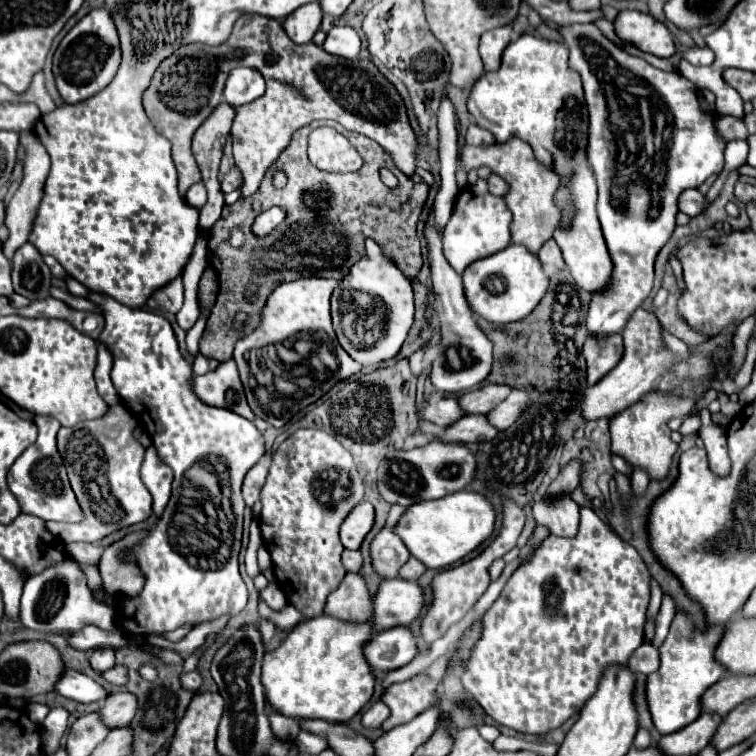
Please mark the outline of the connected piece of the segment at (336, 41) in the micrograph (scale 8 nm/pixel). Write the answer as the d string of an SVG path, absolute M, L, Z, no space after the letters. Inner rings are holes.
M333 26L327 34L323 50L343 58L357 58L361 52L361 38L351 26Z

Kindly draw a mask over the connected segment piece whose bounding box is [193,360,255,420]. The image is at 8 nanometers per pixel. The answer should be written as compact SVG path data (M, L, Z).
M233 360L219 364L219 368L209 374L195 376L193 390L205 404L227 408L247 420L255 420L255 414L245 400L243 384L239 380L237 366Z

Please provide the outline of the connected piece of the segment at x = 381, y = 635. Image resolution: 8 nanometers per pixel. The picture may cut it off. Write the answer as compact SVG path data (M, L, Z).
M407 626L377 632L365 646L365 658L375 670L397 670L417 656L417 640Z

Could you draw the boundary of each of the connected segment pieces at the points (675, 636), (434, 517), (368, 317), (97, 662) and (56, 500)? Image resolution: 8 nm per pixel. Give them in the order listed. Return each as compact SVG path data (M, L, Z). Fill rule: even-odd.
M679 610L671 622L665 642L659 646L661 666L657 672L649 674L647 680L647 702L655 722L655 728L661 734L671 734L691 724L701 714L701 696L713 686L725 672L723 664L715 658L715 648L725 632L725 626L709 626L701 632L687 612Z
M455 492L441 500L417 502L401 516L395 532L401 536L409 552L419 558L427 568L445 568L463 560L475 548L479 548L495 530L497 512L493 504L477 492Z
M367 238L365 258L351 266L349 274L337 284L331 296L333 328L345 352L363 368L377 366L399 354L413 324L413 288L411 280L381 254L381 246Z
M97 648L97 650L93 650L93 654L91 654L91 666L95 670L105 672L113 664L115 664L115 650L111 650L111 648Z
M35 416L35 424L39 428L39 438L35 444L31 444L11 466L7 474L9 490L15 494L21 512L43 518L43 520L57 520L57 522L81 522L83 520L83 510L69 486L67 472L63 466L63 460L57 452L57 430L61 424L55 418L47 416Z

